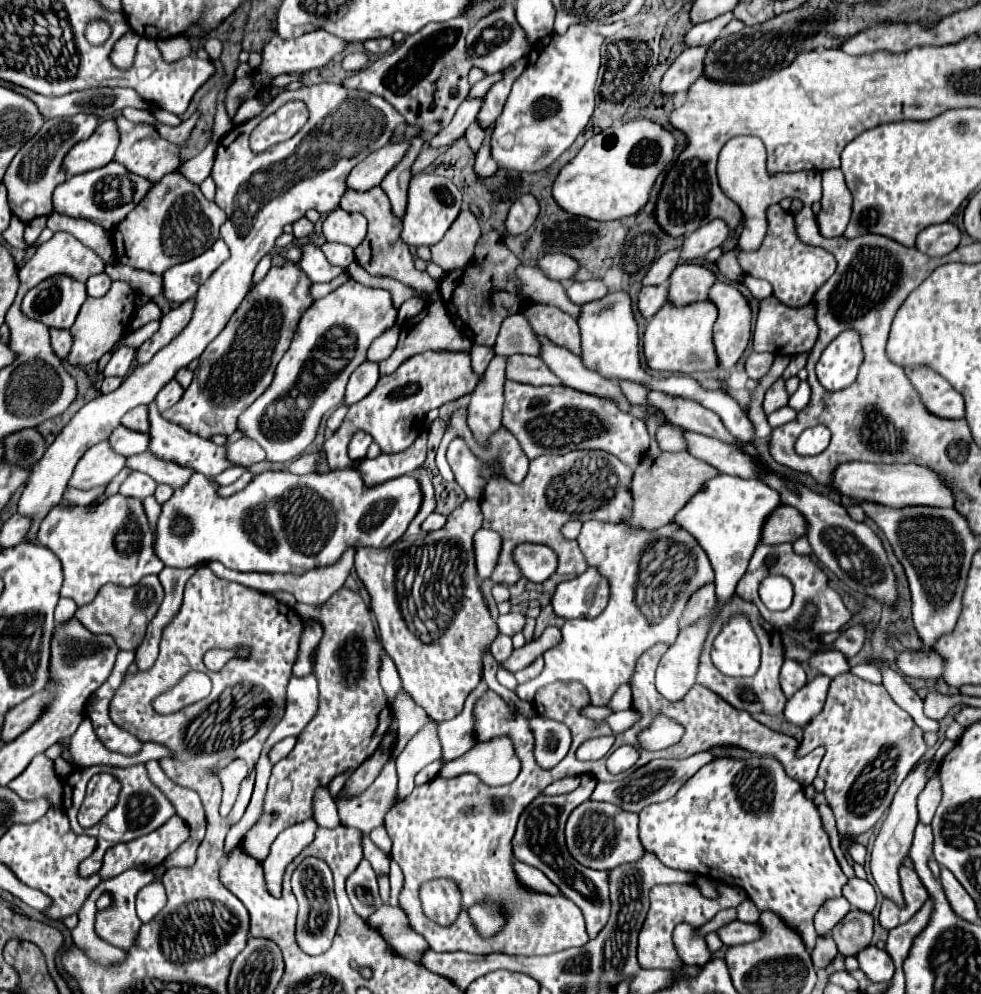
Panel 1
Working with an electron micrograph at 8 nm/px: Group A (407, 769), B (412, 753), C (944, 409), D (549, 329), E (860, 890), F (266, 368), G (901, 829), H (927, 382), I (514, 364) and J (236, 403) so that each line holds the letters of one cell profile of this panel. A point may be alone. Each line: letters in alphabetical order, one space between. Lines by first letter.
A B
C H
D
E
F J
G
I

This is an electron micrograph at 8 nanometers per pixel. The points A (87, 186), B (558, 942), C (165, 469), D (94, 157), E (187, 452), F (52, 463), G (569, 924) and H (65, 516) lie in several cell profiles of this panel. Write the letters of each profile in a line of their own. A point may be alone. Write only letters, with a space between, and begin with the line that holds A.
A
B G
C
D
E
F
H

